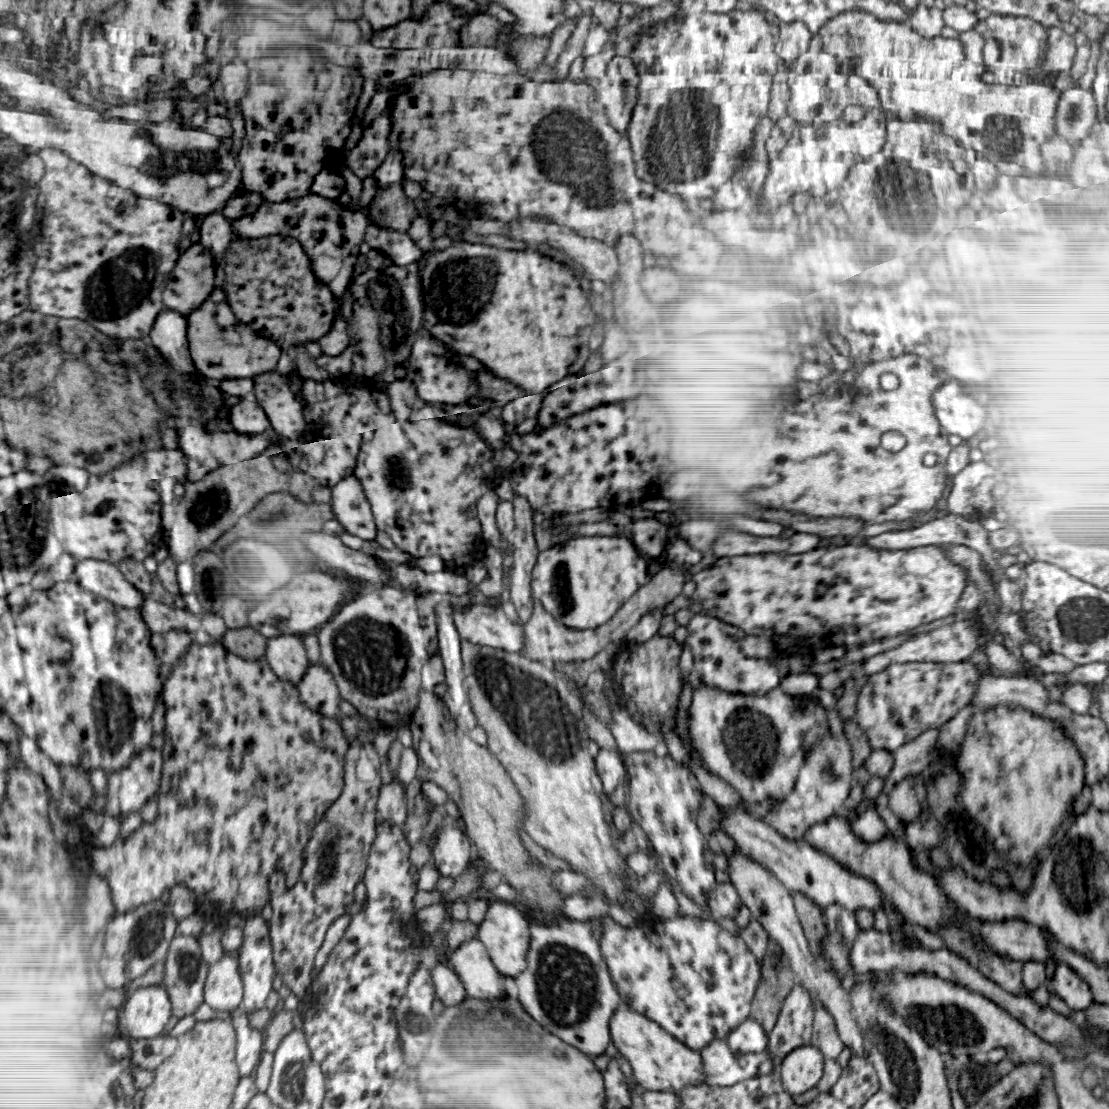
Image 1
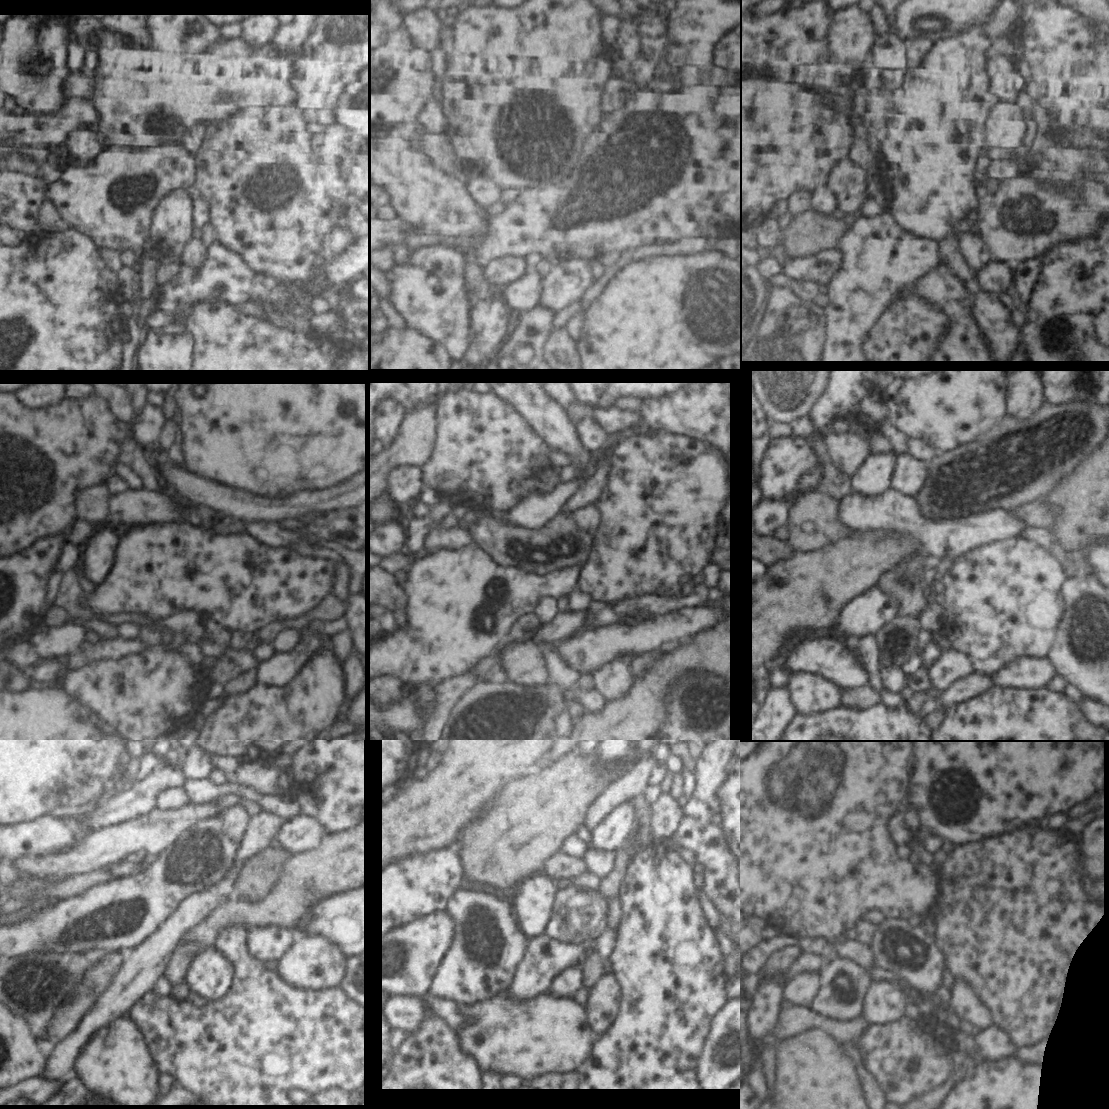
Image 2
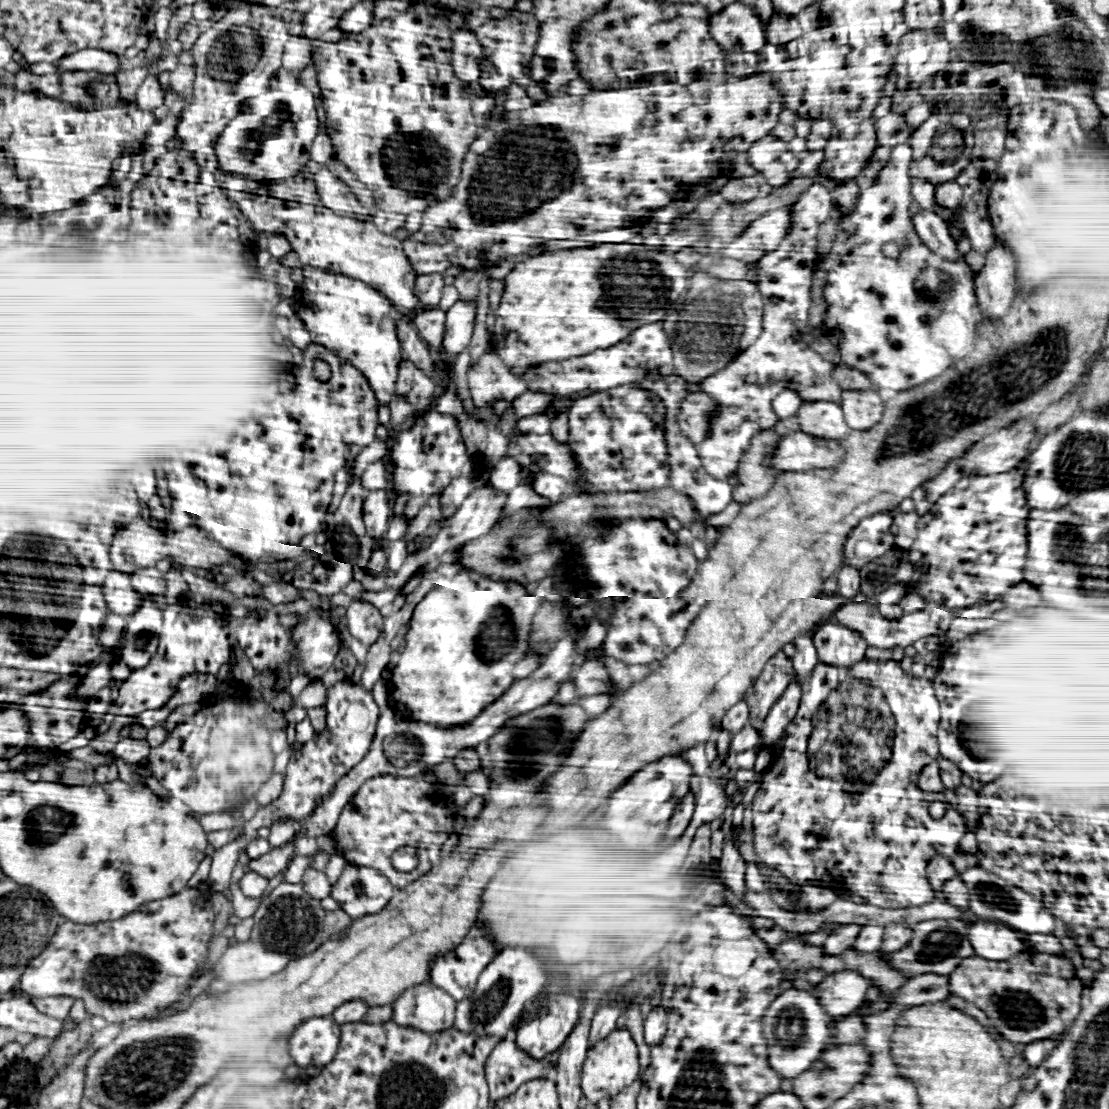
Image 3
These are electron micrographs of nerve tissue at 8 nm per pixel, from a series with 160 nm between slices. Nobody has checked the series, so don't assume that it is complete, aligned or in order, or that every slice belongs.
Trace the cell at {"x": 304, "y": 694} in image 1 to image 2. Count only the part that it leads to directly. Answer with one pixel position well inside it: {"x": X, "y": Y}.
{"x": 777, "y": 711}

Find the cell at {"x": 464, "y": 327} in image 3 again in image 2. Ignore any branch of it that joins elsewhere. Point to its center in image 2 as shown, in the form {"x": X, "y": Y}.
{"x": 565, "y": 285}

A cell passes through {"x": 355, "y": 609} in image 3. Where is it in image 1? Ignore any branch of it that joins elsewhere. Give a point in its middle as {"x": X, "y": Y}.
{"x": 543, "y": 639}

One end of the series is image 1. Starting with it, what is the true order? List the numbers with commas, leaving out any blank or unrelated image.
1, 2, 3

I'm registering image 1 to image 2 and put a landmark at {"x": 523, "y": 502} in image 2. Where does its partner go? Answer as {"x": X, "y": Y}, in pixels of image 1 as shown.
{"x": 561, "y": 493}

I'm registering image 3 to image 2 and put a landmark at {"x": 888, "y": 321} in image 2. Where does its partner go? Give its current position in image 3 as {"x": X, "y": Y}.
{"x": 831, "y": 275}

